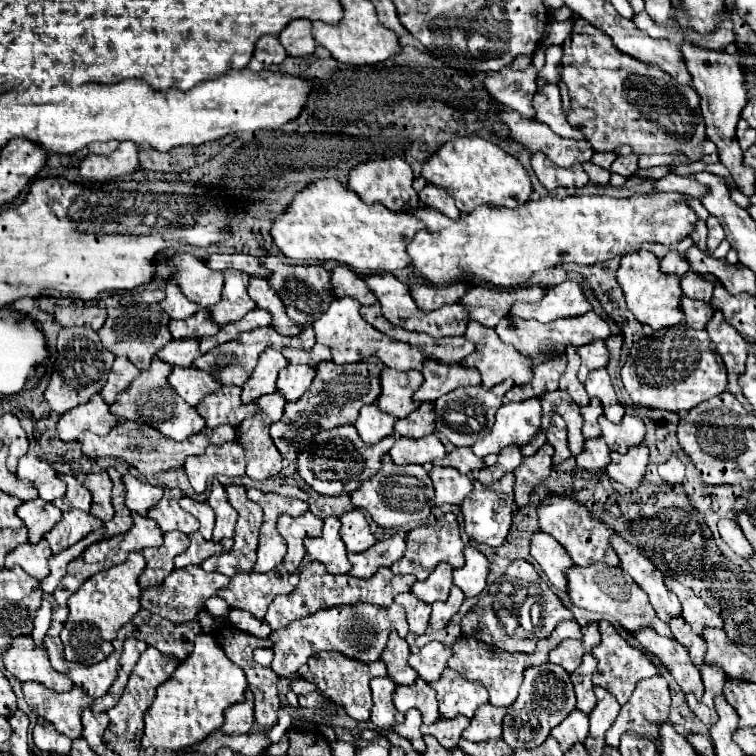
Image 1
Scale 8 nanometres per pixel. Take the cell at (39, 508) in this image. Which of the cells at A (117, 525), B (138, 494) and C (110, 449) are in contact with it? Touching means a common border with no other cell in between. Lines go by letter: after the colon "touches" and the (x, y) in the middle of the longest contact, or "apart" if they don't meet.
A: apart
B: apart
C: apart

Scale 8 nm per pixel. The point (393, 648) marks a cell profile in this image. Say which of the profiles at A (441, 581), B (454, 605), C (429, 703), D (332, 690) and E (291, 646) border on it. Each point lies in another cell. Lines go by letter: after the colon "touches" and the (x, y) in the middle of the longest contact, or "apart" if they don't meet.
A: apart
B: apart
C: touches (408, 685)
D: touches (385, 665)
E: touches (387, 640)

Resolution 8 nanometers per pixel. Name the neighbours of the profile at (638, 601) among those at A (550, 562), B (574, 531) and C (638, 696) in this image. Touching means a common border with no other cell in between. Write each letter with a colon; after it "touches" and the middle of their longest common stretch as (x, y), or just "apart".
A: touches (566, 577)
B: touches (597, 562)
C: apart

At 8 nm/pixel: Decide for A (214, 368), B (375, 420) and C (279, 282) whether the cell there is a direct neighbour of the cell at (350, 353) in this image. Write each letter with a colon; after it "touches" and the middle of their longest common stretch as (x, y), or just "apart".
A: touches (314, 333)
B: apart
C: touches (323, 312)

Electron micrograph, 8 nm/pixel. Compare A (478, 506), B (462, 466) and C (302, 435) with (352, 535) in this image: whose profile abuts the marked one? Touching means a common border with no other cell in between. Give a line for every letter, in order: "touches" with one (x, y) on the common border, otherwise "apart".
A: apart
B: apart
C: apart

